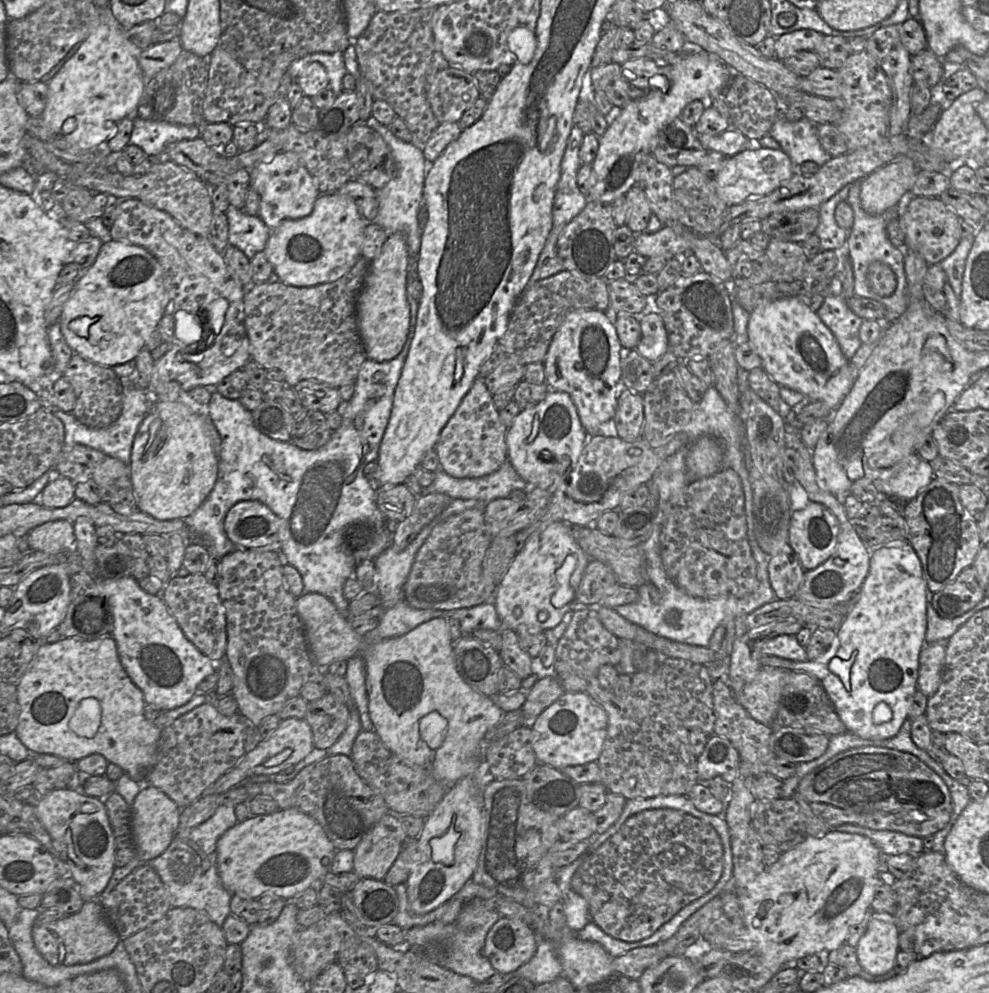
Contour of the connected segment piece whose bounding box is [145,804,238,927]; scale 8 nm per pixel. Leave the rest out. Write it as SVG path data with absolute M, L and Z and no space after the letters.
M225 804L220 805L215 813L205 822L201 823L200 825L192 828L181 828L181 823L179 823L178 829L167 849L158 857L145 862L153 867L153 869L158 873L163 882L167 892L169 893L169 901L171 908L182 908L182 907L190 907L194 908L199 911L204 911L209 918L218 926L222 926L228 915L231 914L230 911L230 900L231 900L231 893L223 886L222 881L220 879L218 868L217 868L217 855L216 855L216 845L218 839L231 827L233 827L238 822L236 815L235 815L235 806L227 806Z

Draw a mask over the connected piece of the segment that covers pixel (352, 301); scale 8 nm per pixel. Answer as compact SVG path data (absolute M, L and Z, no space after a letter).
M361 256L352 269L342 276L340 279L326 284L321 284L312 287L294 287L282 282L269 283L265 282L262 284L256 284L246 291L244 296L244 326L246 328L248 338L250 341L250 355L251 359L254 360L258 365L264 369L279 369L285 374L285 382L287 386L295 386L302 380L315 380L324 384L328 384L335 388L339 388L351 381L355 381L360 368L364 361L367 359L364 344L359 332L357 313L356 313L356 302L358 295L361 292L364 281L366 279L368 269L371 261Z

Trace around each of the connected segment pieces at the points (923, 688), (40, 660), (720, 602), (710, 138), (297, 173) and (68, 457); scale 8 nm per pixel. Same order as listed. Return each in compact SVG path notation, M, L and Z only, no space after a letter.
M946 642L924 644L920 652L917 688L928 698L941 683L945 653Z
M112 636L94 640L63 638L42 645L17 683L17 697L20 714L14 732L31 754L53 755L70 762L77 762L91 754L101 754L138 783L144 782L147 772L157 760L158 741L163 728L145 718L143 693L124 670Z
M666 501L658 502L657 509L654 509L652 534L642 544L645 560L645 580L636 588L639 594L638 601L618 606L615 611L628 621L658 636L690 645L707 647L715 629L720 625L725 627L725 623L730 620L735 620L736 637L741 636L749 631L745 625L747 615L764 604L778 600L770 585L768 575L768 563L771 556L762 551L755 536L750 536L748 541L757 564L757 579L759 581L757 591L743 598L703 599L690 596L668 577L661 560L660 535L665 516L669 514L671 508L672 501Z
M731 127L718 135L698 134L698 139L708 151L717 151L726 156L734 156L746 149L762 147L757 141L751 142L740 131Z
M280 152L270 162L262 162L250 171L251 188L260 196L258 215L271 230L285 220L308 216L321 195L304 161L294 152Z
M84 445L64 448L54 469L75 484L92 480L98 486L107 486L121 477L130 477L128 464Z

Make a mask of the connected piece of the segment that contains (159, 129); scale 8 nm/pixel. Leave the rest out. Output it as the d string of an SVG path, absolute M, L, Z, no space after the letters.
M137 118L129 144L140 147L147 155L151 156L164 153L172 143L198 137L201 137L200 127L196 125L182 125Z

